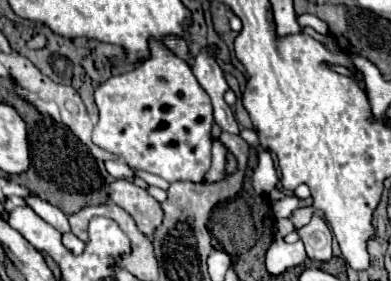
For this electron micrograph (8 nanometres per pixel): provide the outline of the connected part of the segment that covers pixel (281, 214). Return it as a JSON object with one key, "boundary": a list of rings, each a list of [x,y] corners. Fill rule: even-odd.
{"boundary":[[[286,196],[284,200],[279,200],[273,205],[273,213],[276,219],[288,218],[294,208],[298,208],[302,200],[298,196]]]}

